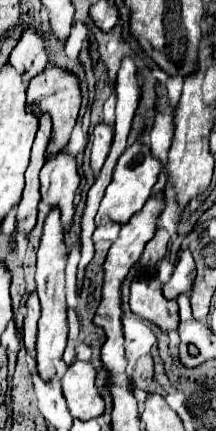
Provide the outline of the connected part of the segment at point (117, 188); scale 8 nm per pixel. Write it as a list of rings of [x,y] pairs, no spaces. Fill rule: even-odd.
[[[135,143],[135,145],[127,147],[115,165],[111,183],[105,189],[105,197],[101,201],[97,215],[95,215],[95,225],[99,225],[103,217],[109,217],[111,221],[125,225],[137,211],[141,211],[145,201],[151,197],[151,189],[157,183],[159,169],[161,169],[161,163],[151,157],[151,151],[147,145]]]

